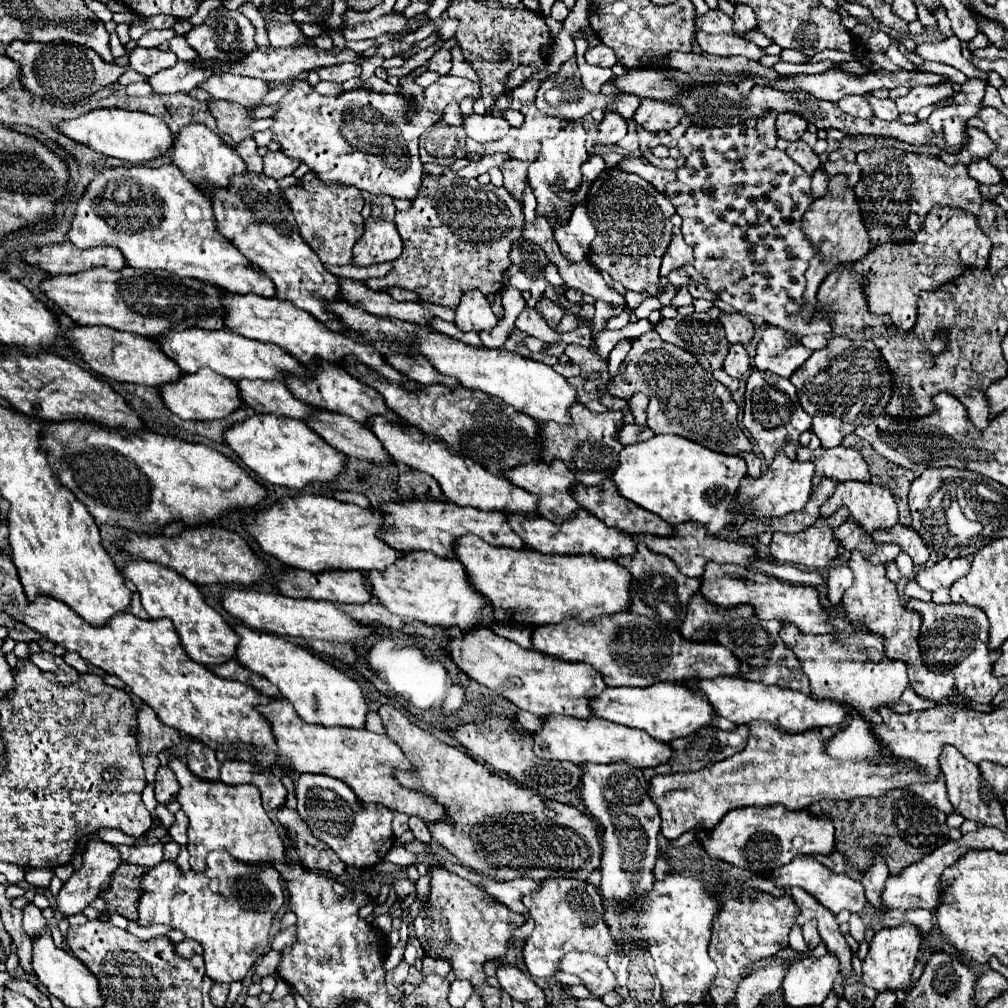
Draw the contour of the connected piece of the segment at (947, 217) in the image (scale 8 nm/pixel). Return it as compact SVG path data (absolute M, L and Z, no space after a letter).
M934 209L928 215L928 221L924 221L924 229L914 235L914 241L910 243L882 243L876 245L864 261L858 261L852 265L856 273L866 275L864 279L864 297L868 301L868 311L872 315L890 315L890 321L894 327L908 331L916 323L916 301L920 291L936 291L942 285L950 283L952 279L960 277L966 269L984 269L988 265L988 253L992 243L984 233L980 233L980 227L976 225L976 217L970 213L960 213L958 209Z

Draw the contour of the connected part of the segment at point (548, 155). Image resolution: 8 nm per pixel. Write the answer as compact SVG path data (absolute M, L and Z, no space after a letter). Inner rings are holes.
M570 121L568 127L564 127L556 137L544 141L542 145L542 151L538 155L538 159L530 165L528 169L528 183L534 191L534 197L536 197L536 215L540 217L550 217L554 221L554 225L566 225L570 215L572 215L572 209L574 209L574 203L572 201L566 201L562 199L556 191L552 191L552 187L560 189L560 191L578 191L580 185L582 185L582 163L588 161L588 151L584 147L586 143L586 131L580 123L574 123Z

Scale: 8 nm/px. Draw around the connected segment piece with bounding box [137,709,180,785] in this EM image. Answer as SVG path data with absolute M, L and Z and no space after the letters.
M142 709L137 713L138 721L138 741L140 741L140 749L142 749L142 761L144 761L144 771L146 771L146 779L148 785L154 785L154 773L160 767L158 761L158 753L178 745L180 743L180 733L172 727L166 727L164 723L160 723L160 719L156 717L156 713L152 709Z

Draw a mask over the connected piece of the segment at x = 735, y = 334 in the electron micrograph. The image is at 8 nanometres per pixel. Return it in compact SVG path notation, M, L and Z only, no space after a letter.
M726 313L722 317L722 325L726 331L728 343L740 343L746 347L754 337L754 325L750 323L748 317L740 313Z

